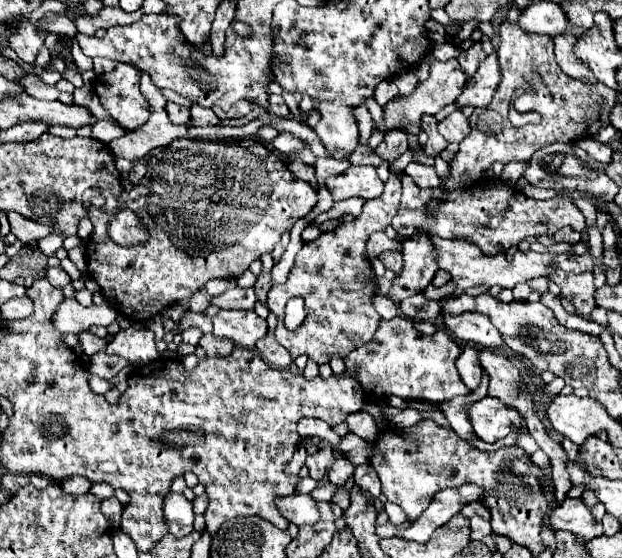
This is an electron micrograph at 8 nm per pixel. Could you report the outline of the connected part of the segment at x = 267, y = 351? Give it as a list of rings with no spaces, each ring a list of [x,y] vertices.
[[[268,315],[268,337],[256,343],[256,349],[260,355],[272,365],[272,367],[288,367],[292,363],[290,353],[280,347],[280,343],[274,339],[274,329],[276,329],[276,315]]]

